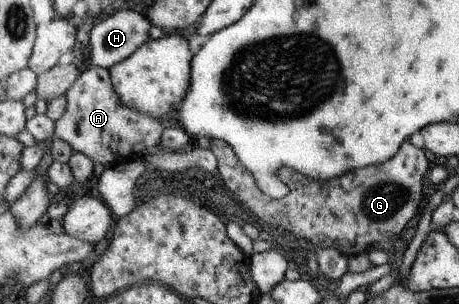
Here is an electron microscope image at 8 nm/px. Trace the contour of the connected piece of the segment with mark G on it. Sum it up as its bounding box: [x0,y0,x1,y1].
[210,139,429,258]

